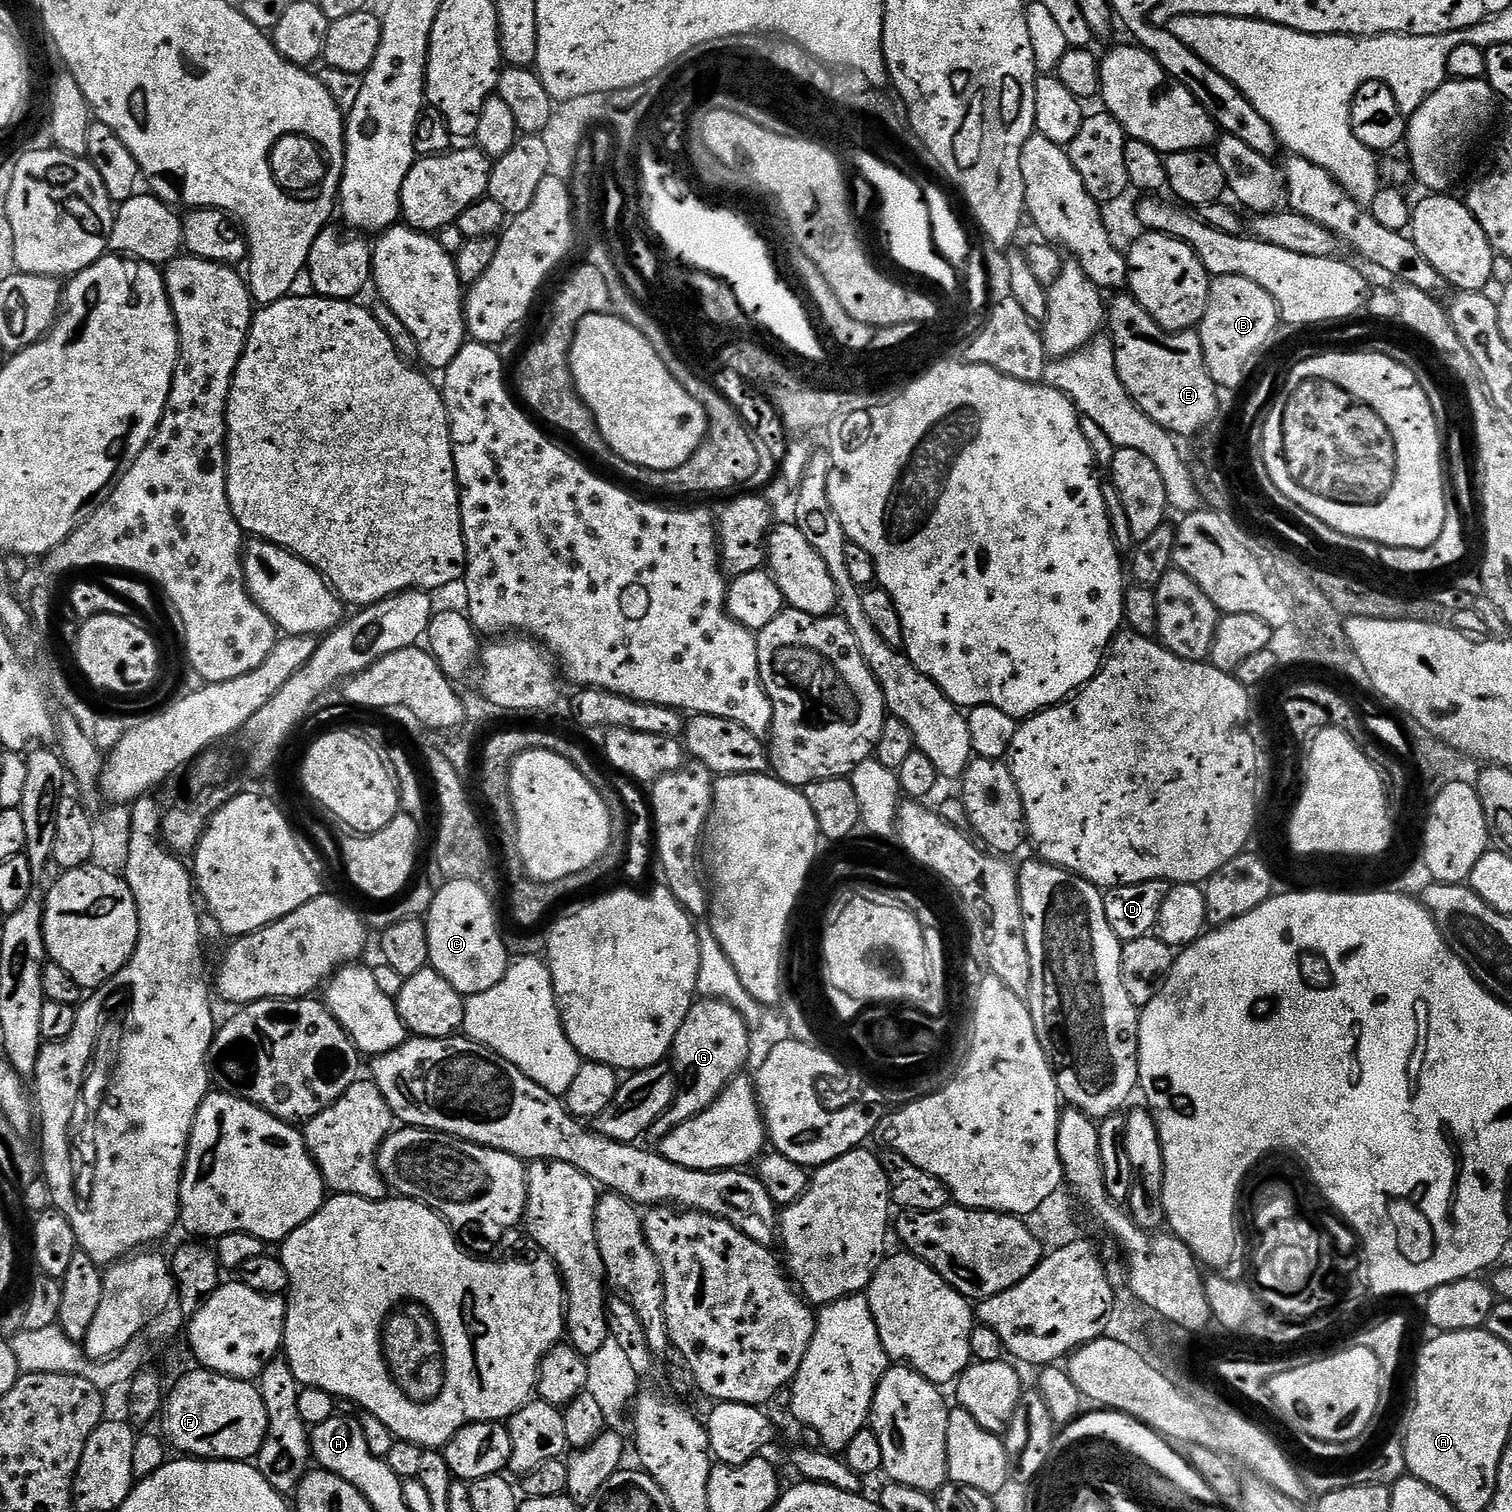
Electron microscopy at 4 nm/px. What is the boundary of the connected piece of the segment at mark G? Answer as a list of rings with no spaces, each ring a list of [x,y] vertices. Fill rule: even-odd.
[[[697,999],[682,1026],[678,1026],[678,1034],[674,1034],[672,1043],[670,1063],[678,1077],[676,1102],[661,1114],[658,1122],[654,1122],[647,1139],[662,1141],[666,1134],[682,1126],[682,1122],[705,1112],[722,1094],[725,1086],[745,1071],[744,1063],[748,1060],[751,1048],[754,1048],[754,1040],[748,1024],[742,1014],[734,1010],[734,1006],[721,1000]]]

